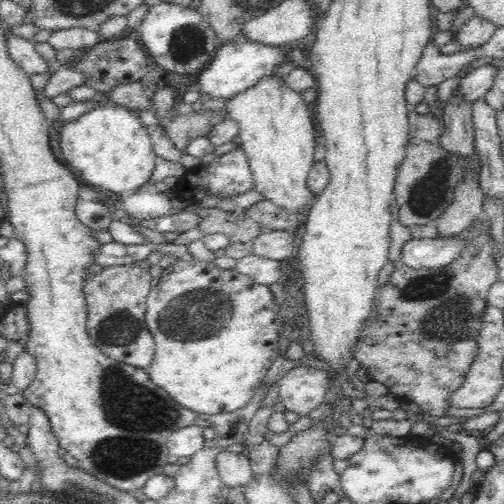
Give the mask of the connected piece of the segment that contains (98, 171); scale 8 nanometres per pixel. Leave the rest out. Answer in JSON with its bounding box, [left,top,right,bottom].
[59,96,158,199]

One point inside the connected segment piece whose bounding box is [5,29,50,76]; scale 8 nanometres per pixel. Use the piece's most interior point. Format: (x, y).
(22, 51)

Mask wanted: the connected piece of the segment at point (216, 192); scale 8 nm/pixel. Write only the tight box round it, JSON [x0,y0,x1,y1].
[173,146,254,204]

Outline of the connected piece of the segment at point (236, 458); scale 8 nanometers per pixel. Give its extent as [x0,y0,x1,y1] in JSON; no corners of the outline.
[215,450,254,488]

